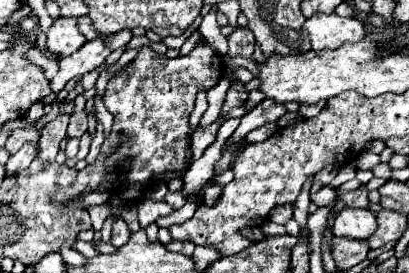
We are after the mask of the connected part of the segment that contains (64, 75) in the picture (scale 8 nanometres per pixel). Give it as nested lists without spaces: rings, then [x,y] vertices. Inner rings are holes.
[[[101,39],[87,41],[73,55],[59,59],[59,73],[53,77],[51,87],[55,91],[61,91],[69,79],[73,79],[77,75],[85,75],[85,73],[97,69],[99,65],[103,65],[103,61],[107,59],[109,53],[111,53],[111,49],[105,47],[105,43]]]

